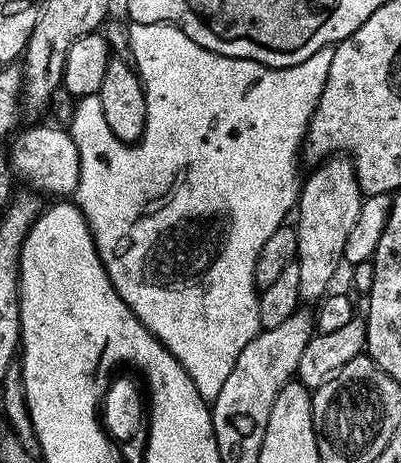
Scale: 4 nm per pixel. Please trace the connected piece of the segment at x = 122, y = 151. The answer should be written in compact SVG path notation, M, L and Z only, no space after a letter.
M129 23L130 47L137 59L136 72L144 83L146 94L146 126L140 139L123 144L106 126L106 118L102 118L102 106L99 95L82 96L75 101L72 120L66 124L66 130L74 138L74 146L78 146L80 155L80 177L74 193L74 203L84 213L86 222L92 231L92 241L96 247L98 258L110 278L116 293L130 306L130 310L140 319L146 330L161 340L178 358L180 365L190 374L194 386L198 386L198 394L206 401L218 398L230 370L234 370L234 362L238 362L238 354L246 350L246 342L250 342L261 332L258 318L258 289L254 282L254 266L258 262L258 254L262 254L262 246L266 246L266 238L274 234L289 219L290 213L297 207L302 176L296 173L296 159L302 156L302 145L308 134L308 123L318 106L318 98L322 98L322 90L326 86L326 78L330 74L330 62L334 62L332 48L318 50L318 54L310 54L306 62L298 62L298 66L289 68L268 68L246 58L223 56L217 52L198 46L182 30L172 24L133 24Z

